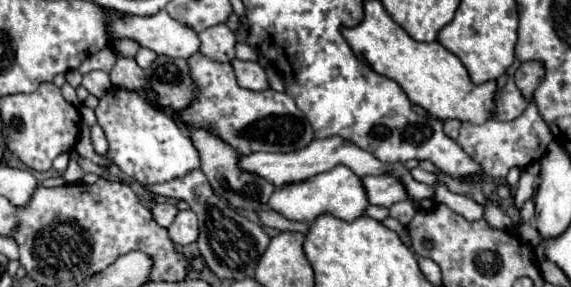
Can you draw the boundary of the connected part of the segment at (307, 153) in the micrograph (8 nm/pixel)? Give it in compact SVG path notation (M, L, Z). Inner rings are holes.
M333 136L333 138L329 138L329 140L313 140L313 142L309 144L309 148L303 148L301 152L289 152L289 154L253 152L253 154L249 154L249 156L239 156L239 162L237 162L237 166L239 166L241 172L257 174L257 176L265 178L267 182L271 182L275 188L281 188L281 186L293 184L293 182L301 182L301 180L309 180L309 178L313 178L313 176L317 176L317 174L321 174L321 172L327 172L327 170L331 170L331 168L335 168L335 166L339 166L339 164L351 168L351 170L357 172L359 176L391 174L391 176L399 178L399 180L405 184L405 188L407 188L407 192L409 192L409 196L411 196L413 200L421 200L421 198L433 196L433 190L431 190L427 184L415 182L415 180L409 176L409 172L407 172L407 168L405 168L403 164L381 164L371 152L365 152L365 150L357 148L353 142L347 142L347 140L339 138L339 136Z

